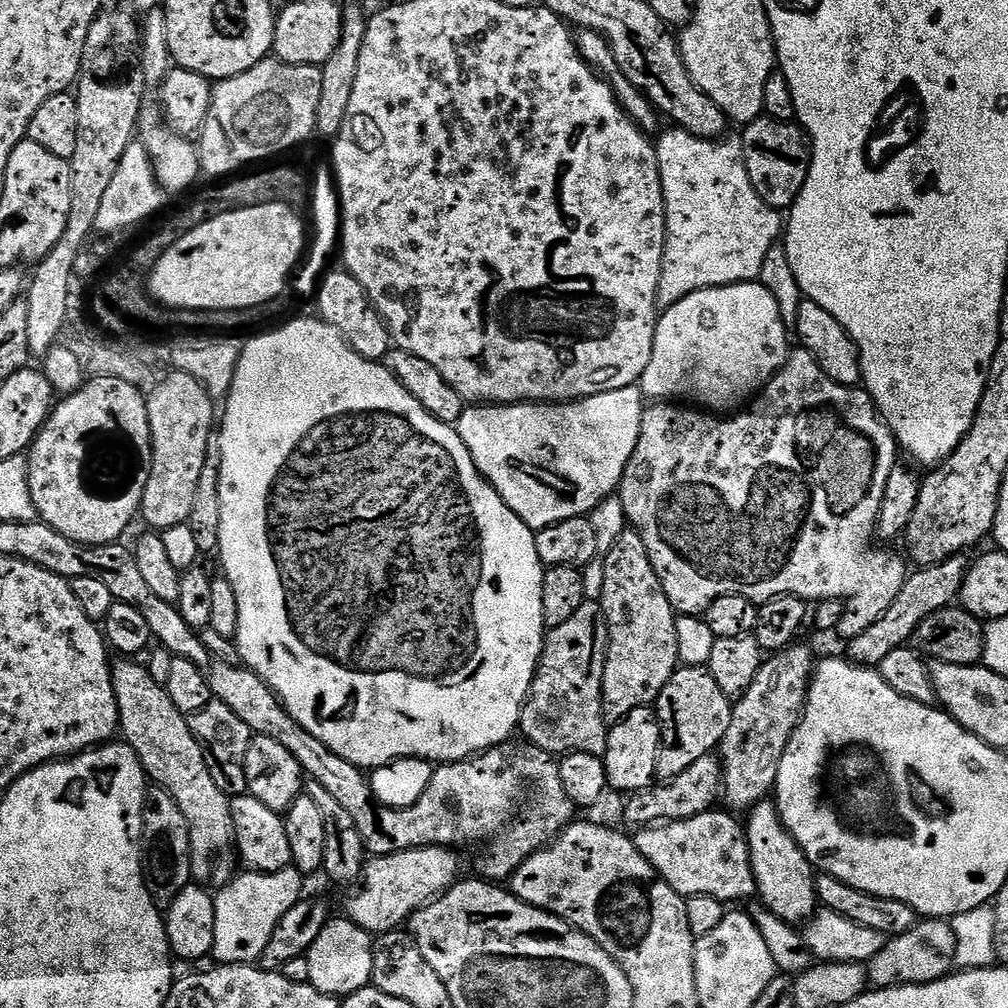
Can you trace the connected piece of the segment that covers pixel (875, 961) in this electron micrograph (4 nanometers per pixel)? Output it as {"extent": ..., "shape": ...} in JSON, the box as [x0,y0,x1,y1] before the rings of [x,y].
{"extent":[867,918,955,989],"shape":[[[924,918],[906,934],[885,939],[882,950],[867,962],[868,983],[873,989],[903,984],[929,984],[949,975],[955,965],[955,932],[944,918]]]}

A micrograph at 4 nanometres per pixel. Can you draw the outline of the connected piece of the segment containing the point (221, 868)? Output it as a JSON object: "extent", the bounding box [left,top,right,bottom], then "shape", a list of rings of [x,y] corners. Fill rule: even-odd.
{"extent":[111,658,238,890],"shape":[[[116,658],[111,665],[123,743],[134,750],[145,777],[155,787],[163,788],[186,818],[193,881],[208,890],[225,888],[238,872],[232,805],[210,778],[210,764],[190,730],[189,717],[174,706],[167,687],[153,678],[147,663],[136,658]]]}

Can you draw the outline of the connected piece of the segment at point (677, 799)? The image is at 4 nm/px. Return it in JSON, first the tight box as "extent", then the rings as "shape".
{"extent":[624,754,724,826],"shape":[[[709,754],[698,758],[682,774],[673,780],[657,783],[655,786],[645,788],[642,792],[633,792],[627,797],[628,805],[624,808],[624,816],[635,826],[655,826],[670,820],[685,820],[694,818],[703,812],[713,811],[715,800],[722,794],[722,777],[724,766],[719,755]]]}

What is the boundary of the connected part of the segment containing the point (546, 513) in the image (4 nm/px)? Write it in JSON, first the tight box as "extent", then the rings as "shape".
{"extent":[454,387,646,530],"shape":[[[639,387],[623,388],[622,390],[610,390],[597,396],[588,396],[584,400],[571,402],[525,402],[523,404],[501,404],[499,406],[468,406],[465,407],[462,418],[454,426],[456,433],[462,438],[462,442],[470,450],[470,454],[476,463],[476,469],[484,475],[485,480],[496,489],[496,493],[504,499],[522,518],[528,523],[528,527],[539,530],[562,522],[566,518],[578,518],[588,516],[608,496],[613,495],[619,489],[620,479],[630,462],[630,454],[634,454],[634,446],[638,446],[638,434],[642,426],[642,418],[646,407],[646,397]]]}

